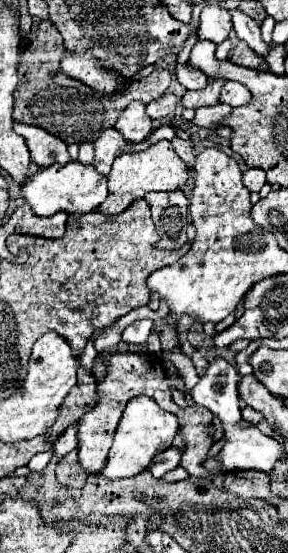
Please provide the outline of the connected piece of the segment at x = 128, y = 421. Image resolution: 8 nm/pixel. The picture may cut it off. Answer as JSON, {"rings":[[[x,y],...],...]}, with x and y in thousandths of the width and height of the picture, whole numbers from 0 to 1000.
{"rings":[[[462,718],[434,743],[427,754],[406,769],[399,790],[392,790],[392,808],[378,816],[378,826],[365,834],[365,844],[337,855],[337,863],[365,866],[420,866],[420,863],[462,863],[490,855],[497,848],[517,844],[524,830],[594,808],[594,797],[615,783],[615,754],[587,743],[566,743],[524,718]]]}

